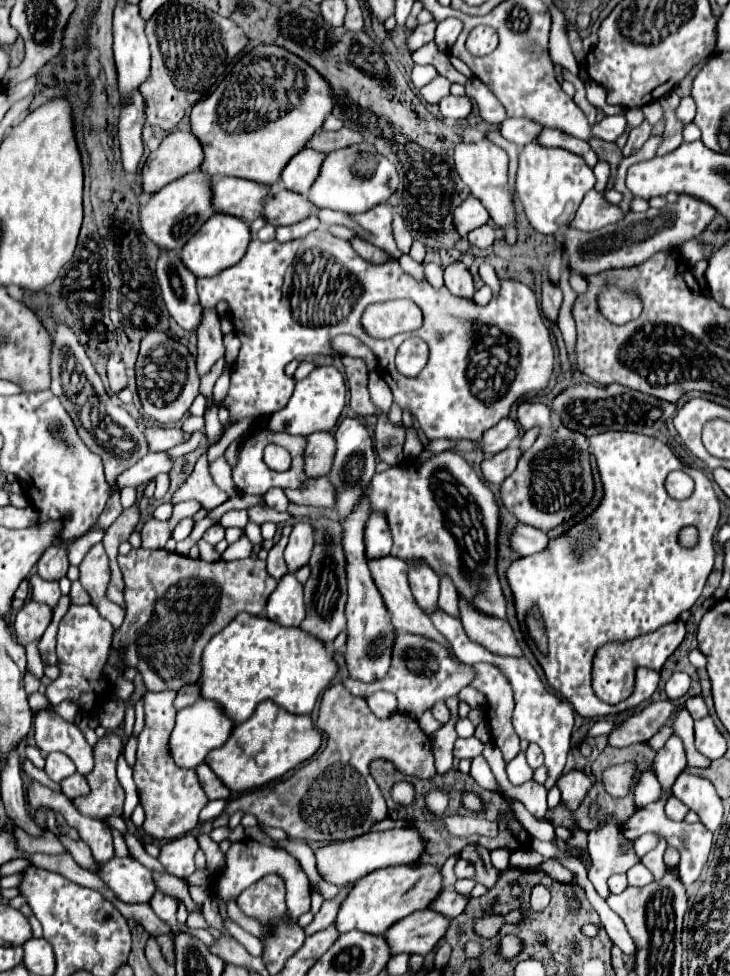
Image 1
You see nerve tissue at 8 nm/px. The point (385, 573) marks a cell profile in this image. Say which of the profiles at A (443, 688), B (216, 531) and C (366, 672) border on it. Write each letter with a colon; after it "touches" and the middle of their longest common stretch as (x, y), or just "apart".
A: touches (430, 639)
B: apart
C: touches (381, 596)

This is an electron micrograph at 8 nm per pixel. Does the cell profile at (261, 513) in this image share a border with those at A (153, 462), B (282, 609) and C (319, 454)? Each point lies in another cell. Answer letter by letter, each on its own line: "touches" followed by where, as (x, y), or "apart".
A: apart
B: apart
C: apart

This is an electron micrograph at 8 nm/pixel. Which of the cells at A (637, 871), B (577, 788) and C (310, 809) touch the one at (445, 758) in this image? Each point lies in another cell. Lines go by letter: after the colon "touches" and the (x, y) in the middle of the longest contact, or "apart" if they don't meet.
A: apart
B: apart
C: touches (432, 754)

